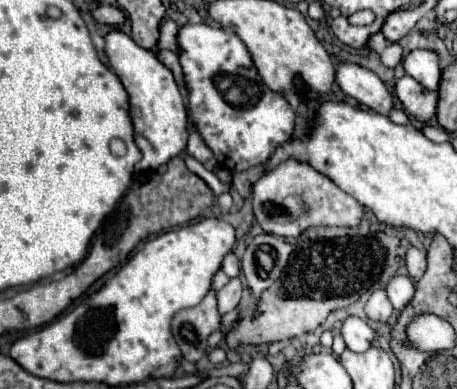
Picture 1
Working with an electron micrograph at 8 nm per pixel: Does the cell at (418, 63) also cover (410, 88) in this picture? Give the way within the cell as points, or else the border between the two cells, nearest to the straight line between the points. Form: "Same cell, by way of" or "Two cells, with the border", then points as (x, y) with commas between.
Two cells, with the border (406, 75), (416, 79), (424, 89), (437, 92)

